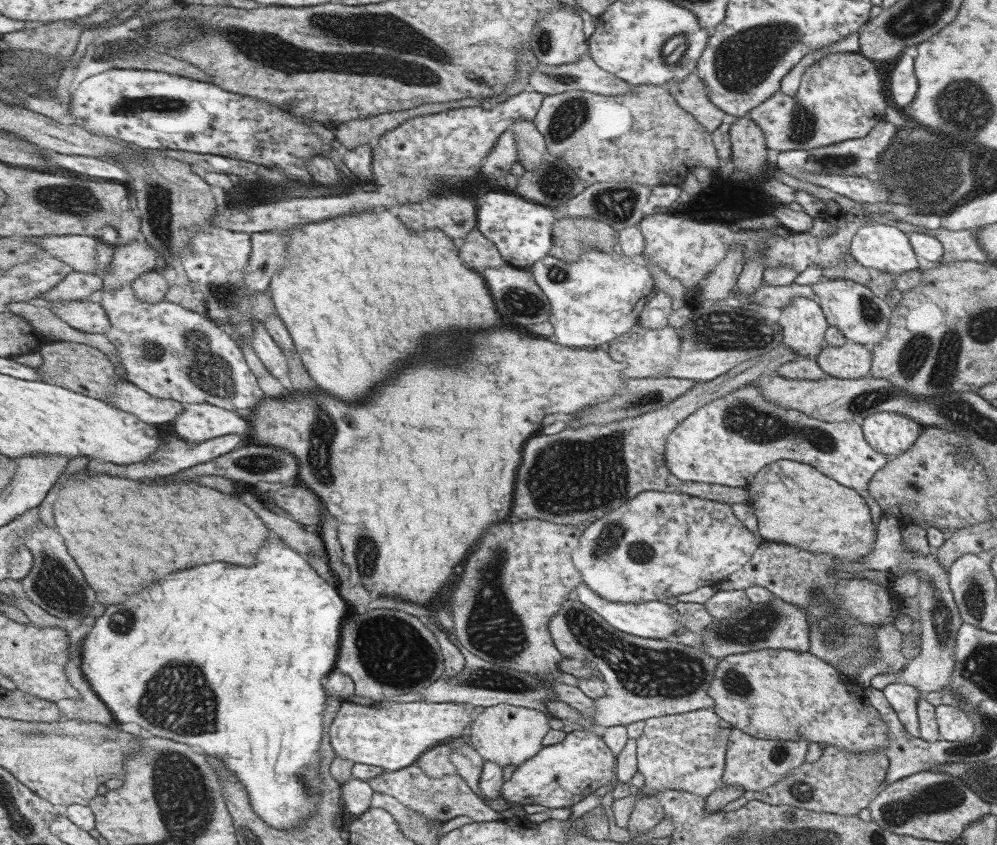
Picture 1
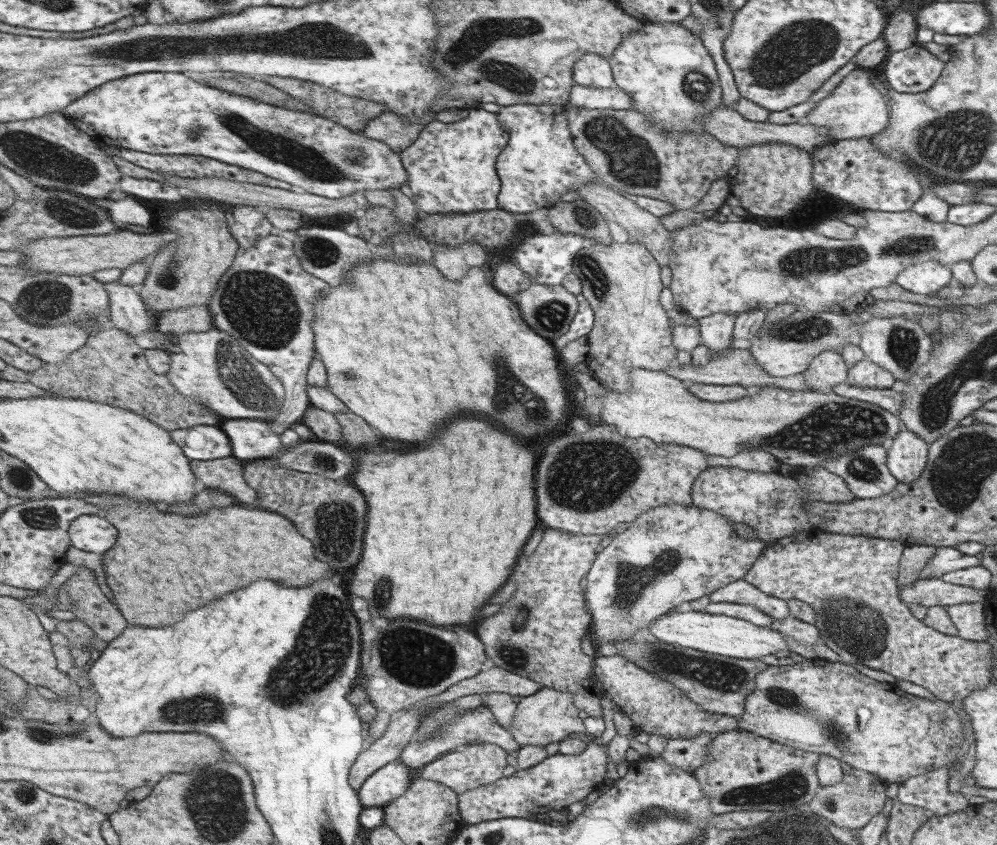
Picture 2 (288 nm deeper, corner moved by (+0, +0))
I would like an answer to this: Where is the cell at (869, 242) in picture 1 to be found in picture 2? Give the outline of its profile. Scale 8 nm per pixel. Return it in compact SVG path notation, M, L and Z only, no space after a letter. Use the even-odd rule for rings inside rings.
M925 260L925 262L915 262L915 264L905 266L893 282L915 294L935 296L943 286L951 282L951 278L953 274L949 266L943 266L937 260Z

